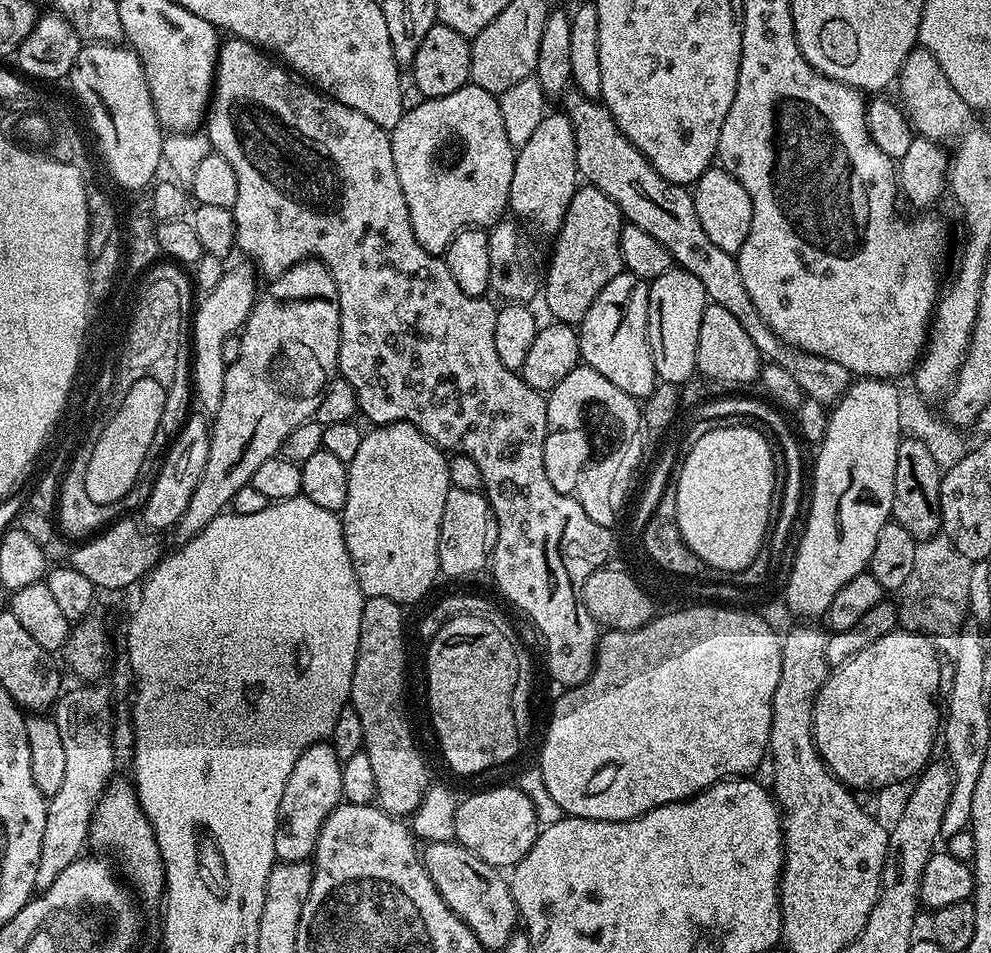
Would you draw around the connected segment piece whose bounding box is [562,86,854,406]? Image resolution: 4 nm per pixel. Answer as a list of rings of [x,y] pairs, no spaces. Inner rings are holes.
[[[572,86],[564,93],[562,103],[564,103],[562,105],[564,115],[570,118],[570,122],[574,126],[577,173],[587,183],[602,190],[602,194],[606,194],[606,198],[610,198],[610,202],[614,202],[614,206],[618,206],[618,210],[624,215],[627,223],[646,230],[646,234],[650,234],[653,238],[658,238],[658,242],[662,242],[662,246],[666,246],[666,250],[672,255],[675,267],[694,274],[694,278],[698,278],[698,282],[701,282],[706,290],[709,301],[725,307],[730,314],[734,315],[734,318],[738,319],[742,330],[745,330],[746,334],[753,339],[754,346],[758,348],[761,357],[771,363],[781,365],[786,370],[790,370],[790,374],[794,374],[794,382],[798,382],[798,386],[804,391],[807,399],[825,406],[835,406],[852,384],[854,379],[852,373],[848,372],[846,366],[841,366],[839,362],[830,362],[830,358],[822,358],[818,354],[804,352],[801,348],[790,347],[787,342],[777,338],[777,335],[766,326],[765,320],[758,314],[757,307],[754,306],[753,300],[746,292],[746,286],[742,283],[742,274],[738,274],[735,255],[726,250],[718,250],[718,246],[714,246],[714,242],[710,242],[710,238],[706,238],[706,230],[702,230],[702,222],[698,222],[698,210],[694,210],[691,191],[683,184],[675,184],[662,178],[662,174],[658,174],[658,170],[654,170],[654,166],[650,166],[650,162],[638,150],[638,146],[634,146],[634,142],[630,142],[630,138],[626,138],[626,134],[622,134],[622,130],[618,130],[618,122],[614,122],[610,110],[599,99],[588,96],[579,88]]]

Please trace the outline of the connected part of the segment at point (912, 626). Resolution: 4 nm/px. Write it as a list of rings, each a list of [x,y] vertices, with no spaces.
[[[937,534],[928,540],[919,541],[914,550],[914,567],[910,578],[906,578],[906,582],[898,589],[900,600],[898,599],[896,618],[899,627],[905,632],[922,632],[929,638],[948,635],[951,637],[959,633],[960,629],[965,627],[966,615],[969,613],[968,595],[970,594],[970,570],[973,563],[973,560],[966,558],[966,554],[958,554],[954,542],[950,542],[948,536]]]

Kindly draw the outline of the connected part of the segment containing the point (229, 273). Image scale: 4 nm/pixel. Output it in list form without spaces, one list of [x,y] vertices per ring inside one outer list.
[[[244,263],[238,265],[237,268],[229,267],[218,284],[213,289],[203,293],[204,301],[201,302],[200,309],[198,307],[195,309],[190,320],[190,344],[192,340],[192,352],[196,355],[196,361],[193,362],[192,368],[190,367],[191,375],[194,377],[194,396],[199,407],[201,404],[205,408],[201,409],[208,414],[215,414],[222,402],[222,386],[224,385],[224,370],[226,367],[222,358],[222,346],[226,342],[226,338],[237,335],[243,329],[244,323],[247,322],[252,307],[256,305],[258,299],[258,288],[256,292],[257,273],[251,263]]]

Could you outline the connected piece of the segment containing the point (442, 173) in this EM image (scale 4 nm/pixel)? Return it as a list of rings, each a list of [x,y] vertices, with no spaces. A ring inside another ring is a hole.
[[[474,83],[454,90],[454,94],[424,98],[419,102],[421,104],[413,108],[411,105],[398,126],[391,129],[394,170],[398,172],[402,194],[406,196],[406,210],[410,210],[410,226],[414,226],[418,246],[427,252],[442,254],[463,228],[488,230],[505,219],[517,149],[512,147],[510,138],[506,138],[499,99]]]

